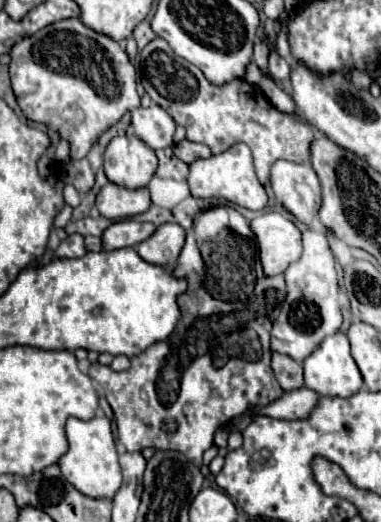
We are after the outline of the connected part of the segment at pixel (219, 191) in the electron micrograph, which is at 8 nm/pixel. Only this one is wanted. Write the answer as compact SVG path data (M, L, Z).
M237 143L221 155L211 155L209 159L197 159L195 163L191 163L187 183L189 183L191 195L197 199L217 197L217 199L225 199L229 203L247 207L251 211L261 211L267 205L267 193L255 175L253 157L245 143Z

